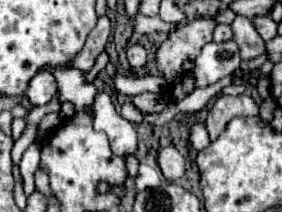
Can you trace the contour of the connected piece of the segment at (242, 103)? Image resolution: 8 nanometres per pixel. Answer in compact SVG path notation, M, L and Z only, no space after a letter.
M240 94L240 96L216 96L210 104L208 110L208 132L210 132L210 140L218 138L218 134L224 130L226 122L234 116L256 116L258 114L258 104L254 102L252 96L248 94Z

